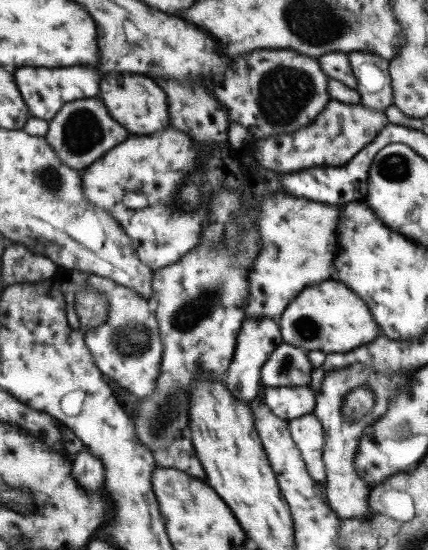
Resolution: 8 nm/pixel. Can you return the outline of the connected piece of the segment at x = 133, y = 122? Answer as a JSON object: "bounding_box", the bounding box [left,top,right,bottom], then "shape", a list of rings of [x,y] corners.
{"bounding_box":[101,74,171,134],"shape":[[[121,74],[121,78],[109,76],[101,82],[101,98],[109,104],[109,112],[117,116],[117,122],[133,134],[155,134],[171,127],[168,94],[151,78],[131,74]]]}

